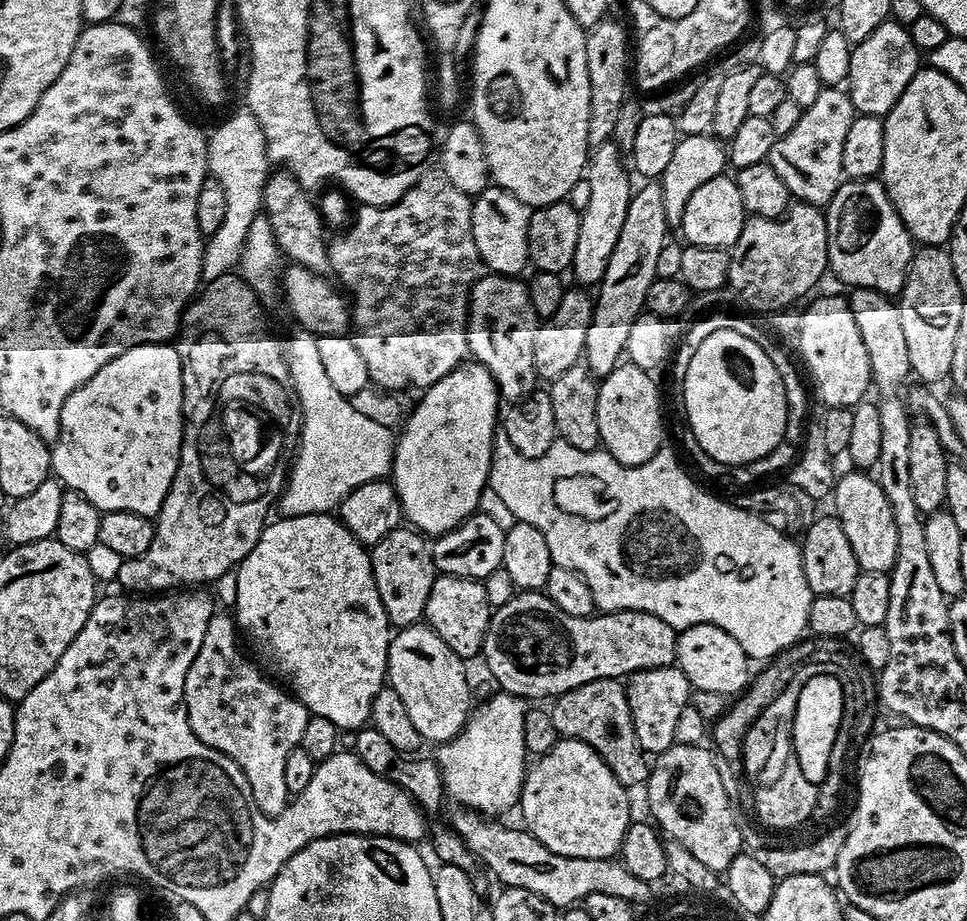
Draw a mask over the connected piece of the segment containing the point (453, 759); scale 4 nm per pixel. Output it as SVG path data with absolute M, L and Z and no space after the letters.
M500 690L497 696L489 698L485 704L477 703L473 707L468 723L452 740L445 740L434 753L434 759L440 768L443 780L443 791L457 800L456 804L465 809L475 809L481 814L496 814L507 808L515 809L520 803L520 791L524 785L526 763L524 759L529 755L524 745L524 713L525 701L518 696Z

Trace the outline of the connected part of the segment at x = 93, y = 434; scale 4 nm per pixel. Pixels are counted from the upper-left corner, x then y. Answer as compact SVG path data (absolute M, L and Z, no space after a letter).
M171 343L139 344L106 362L94 378L75 388L60 415L60 436L54 441L52 472L61 485L80 492L101 513L126 510L155 517L170 490L184 437L184 369Z

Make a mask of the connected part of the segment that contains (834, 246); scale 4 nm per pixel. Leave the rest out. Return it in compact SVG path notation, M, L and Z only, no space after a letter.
M879 179L848 180L841 183L834 198L826 205L828 222L828 262L840 280L852 288L873 288L885 294L898 294L904 288L908 264L914 255L914 241L908 235L902 218L890 202L883 183Z

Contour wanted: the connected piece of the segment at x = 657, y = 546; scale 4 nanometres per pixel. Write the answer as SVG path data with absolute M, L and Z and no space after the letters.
M504 434L497 435L492 445L492 470L488 474L490 492L504 503L504 508L519 523L529 524L542 530L542 538L546 538L546 546L550 546L550 558L553 564L566 566L566 570L575 570L590 586L590 594L594 594L594 602L601 613L606 612L645 612L655 616L663 616L665 622L677 630L683 630L695 624L713 624L726 634L730 634L742 646L742 650L753 661L767 661L775 658L785 648L792 647L805 635L808 626L808 615L812 605L813 594L806 582L804 573L804 557L802 548L793 537L774 530L760 516L737 508L735 503L719 500L711 496L704 488L699 488L688 477L686 469L680 465L680 460L668 449L661 446L646 462L641 464L620 464L606 450L583 452L574 450L574 446L563 442L557 443L541 457L527 459L518 452Z

